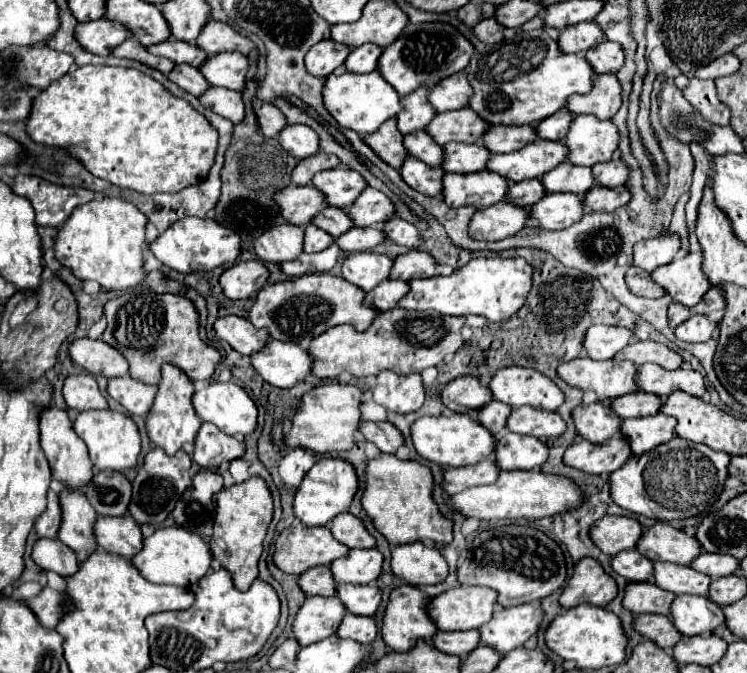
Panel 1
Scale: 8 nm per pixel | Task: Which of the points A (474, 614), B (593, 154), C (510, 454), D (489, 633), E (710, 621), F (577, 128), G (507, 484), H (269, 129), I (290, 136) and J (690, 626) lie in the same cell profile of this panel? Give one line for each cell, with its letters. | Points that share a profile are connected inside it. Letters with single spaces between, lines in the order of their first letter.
A
B F
C
D
E J
G
H
I

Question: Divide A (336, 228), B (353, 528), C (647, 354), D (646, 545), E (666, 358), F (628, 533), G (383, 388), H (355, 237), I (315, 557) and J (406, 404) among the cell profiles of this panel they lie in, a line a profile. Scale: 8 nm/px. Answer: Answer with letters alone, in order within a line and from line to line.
A
B
C E
D
F
G J
H
I

